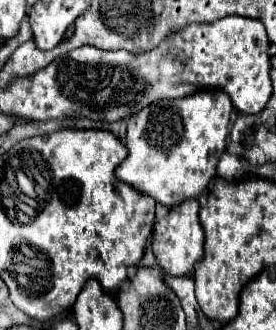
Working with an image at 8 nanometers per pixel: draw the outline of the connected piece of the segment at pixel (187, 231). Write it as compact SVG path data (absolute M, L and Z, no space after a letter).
M185 199L183 203L169 209L169 213L155 223L151 247L155 253L157 263L163 267L169 275L191 275L195 263L203 255L203 243L205 243L205 231L199 221L199 201L197 199Z

